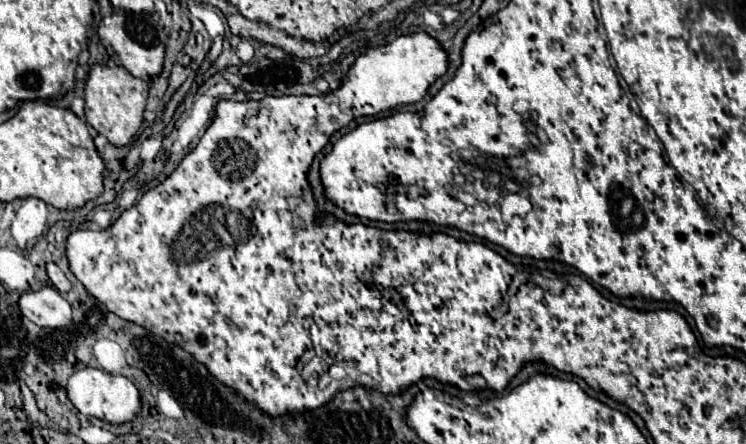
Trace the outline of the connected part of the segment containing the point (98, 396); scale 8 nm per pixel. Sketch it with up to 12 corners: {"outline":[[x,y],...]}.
{"outline":[[85,366],[67,384],[85,416],[121,426],[141,412],[125,376]]}

